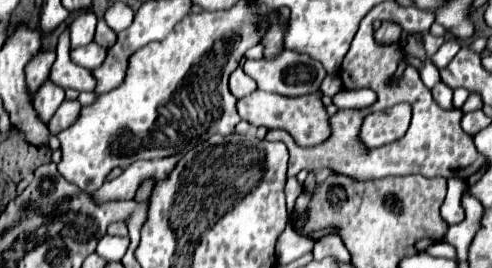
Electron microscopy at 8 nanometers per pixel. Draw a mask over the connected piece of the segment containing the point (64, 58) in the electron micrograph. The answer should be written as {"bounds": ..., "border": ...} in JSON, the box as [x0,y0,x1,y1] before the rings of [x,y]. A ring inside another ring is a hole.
{"bounds":[51,28,97,92],"border":[[[69,28],[61,34],[57,44],[57,60],[51,68],[51,82],[55,82],[61,88],[75,88],[79,92],[83,90],[95,90],[97,80],[91,70],[71,62],[69,58]]]}

